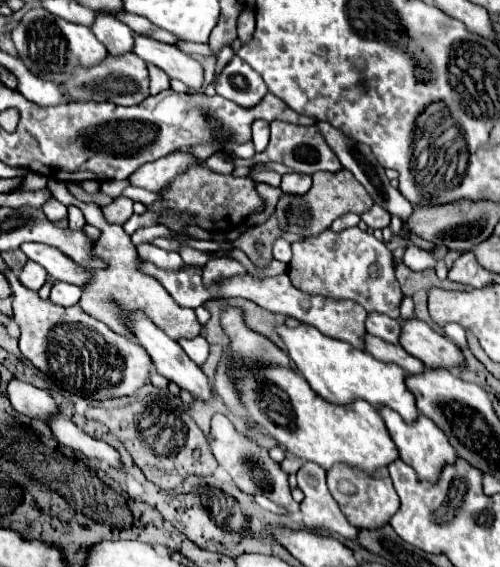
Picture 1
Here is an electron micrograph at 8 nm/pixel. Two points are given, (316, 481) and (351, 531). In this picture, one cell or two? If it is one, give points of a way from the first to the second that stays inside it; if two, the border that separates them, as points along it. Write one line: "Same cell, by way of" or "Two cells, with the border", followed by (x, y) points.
Same cell, by way of (350, 531)

